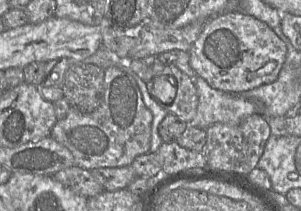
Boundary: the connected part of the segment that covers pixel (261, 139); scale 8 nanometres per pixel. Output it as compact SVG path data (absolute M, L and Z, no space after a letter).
M256 113L247 117L237 126L215 123L206 129L206 134L207 141L202 153L207 160L207 166L249 174L257 167L271 135L271 130L267 118Z

